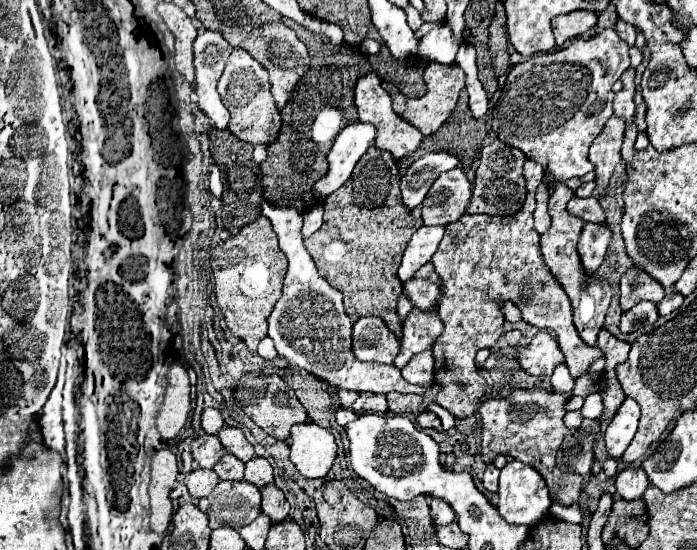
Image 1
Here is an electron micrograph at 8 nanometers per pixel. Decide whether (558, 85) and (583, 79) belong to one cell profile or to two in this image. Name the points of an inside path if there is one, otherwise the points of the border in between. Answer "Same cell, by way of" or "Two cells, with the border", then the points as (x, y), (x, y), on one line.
Same cell, by way of (584, 81)

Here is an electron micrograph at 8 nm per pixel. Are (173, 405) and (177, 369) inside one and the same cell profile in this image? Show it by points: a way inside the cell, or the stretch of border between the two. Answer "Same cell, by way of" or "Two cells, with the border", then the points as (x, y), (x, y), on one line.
Same cell, by way of (177, 392)

